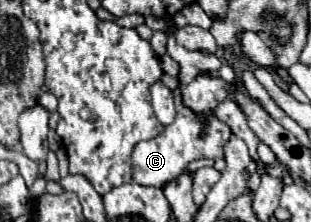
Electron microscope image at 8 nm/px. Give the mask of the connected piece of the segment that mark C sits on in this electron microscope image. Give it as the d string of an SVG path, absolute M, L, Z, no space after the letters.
M180 89L174 91L174 99L176 99L176 119L172 125L166 125L162 129L162 133L150 141L140 141L132 153L132 181L138 185L146 185L146 187L164 187L166 183L174 181L174 177L178 177L182 173L182 169L196 159L202 157L210 157L210 159L222 159L224 151L222 145L228 141L228 137L232 135L230 127L222 121L218 121L216 117L210 117L206 127L200 127L196 115L182 105L182 97L180 97Z

